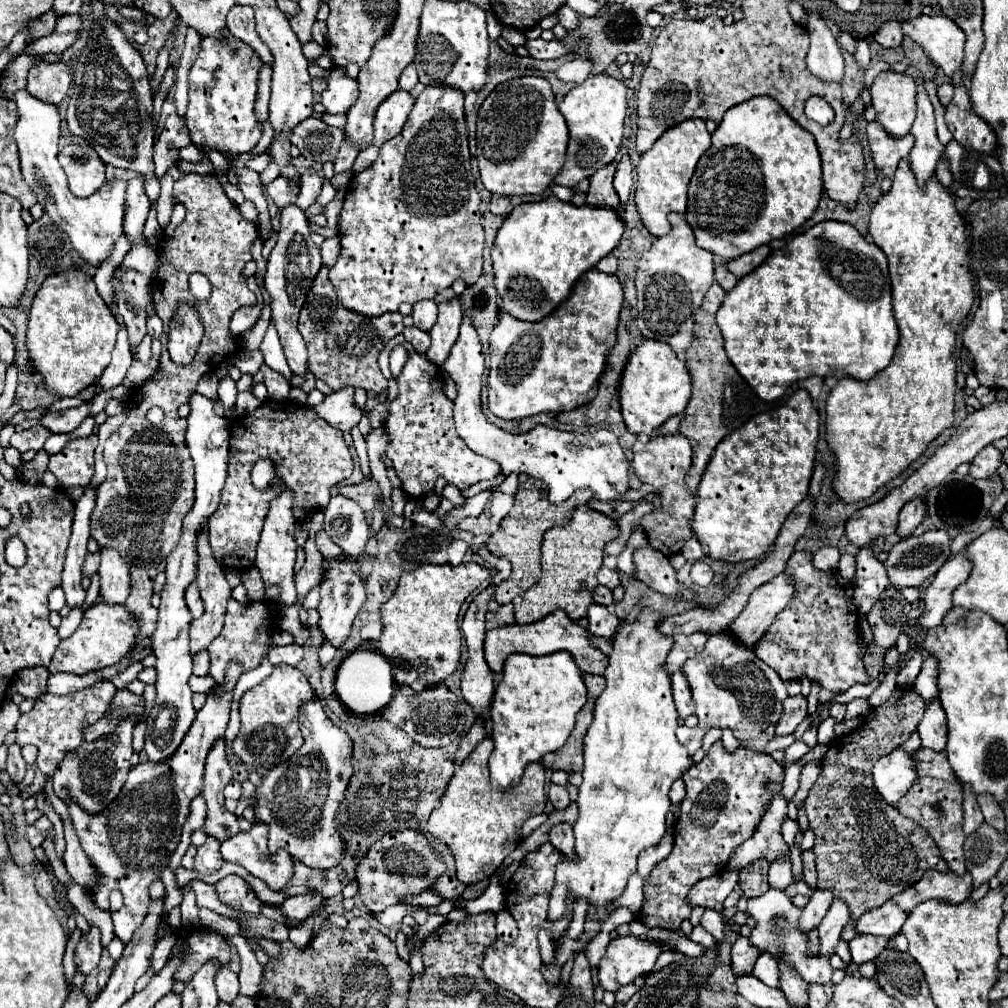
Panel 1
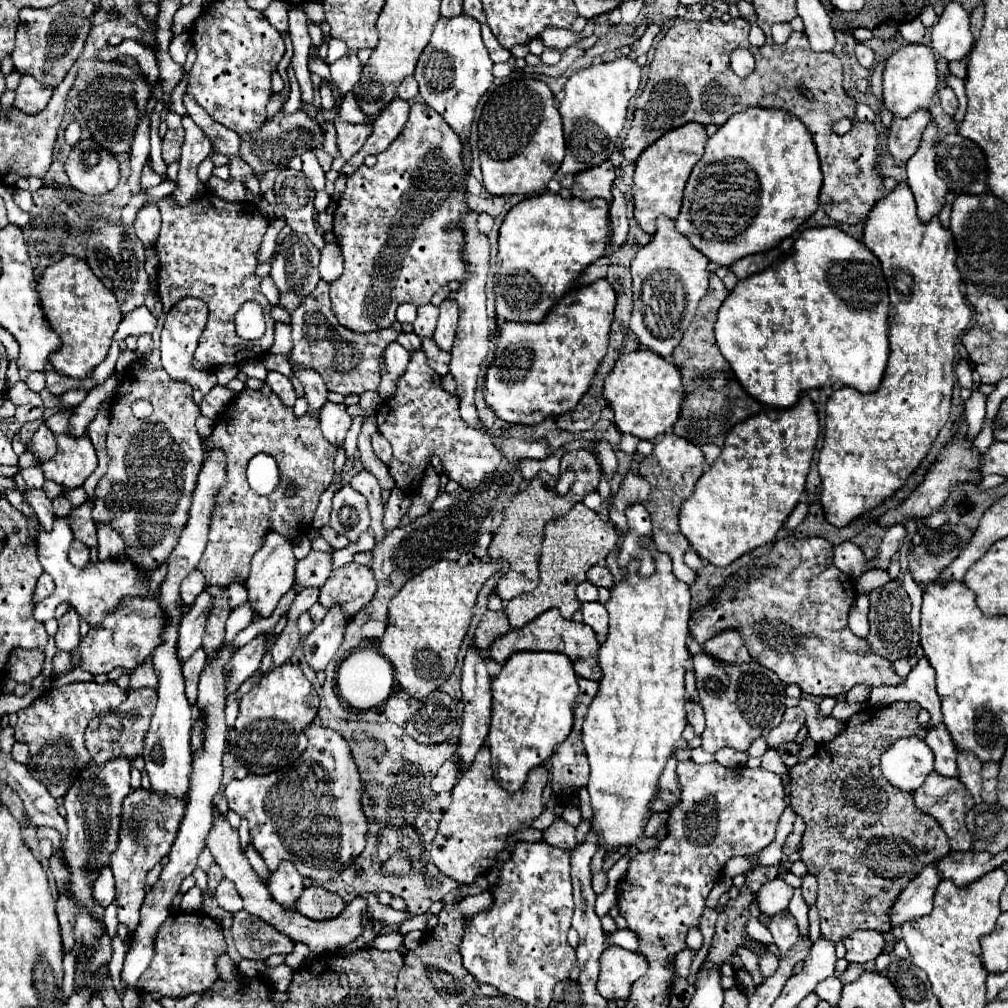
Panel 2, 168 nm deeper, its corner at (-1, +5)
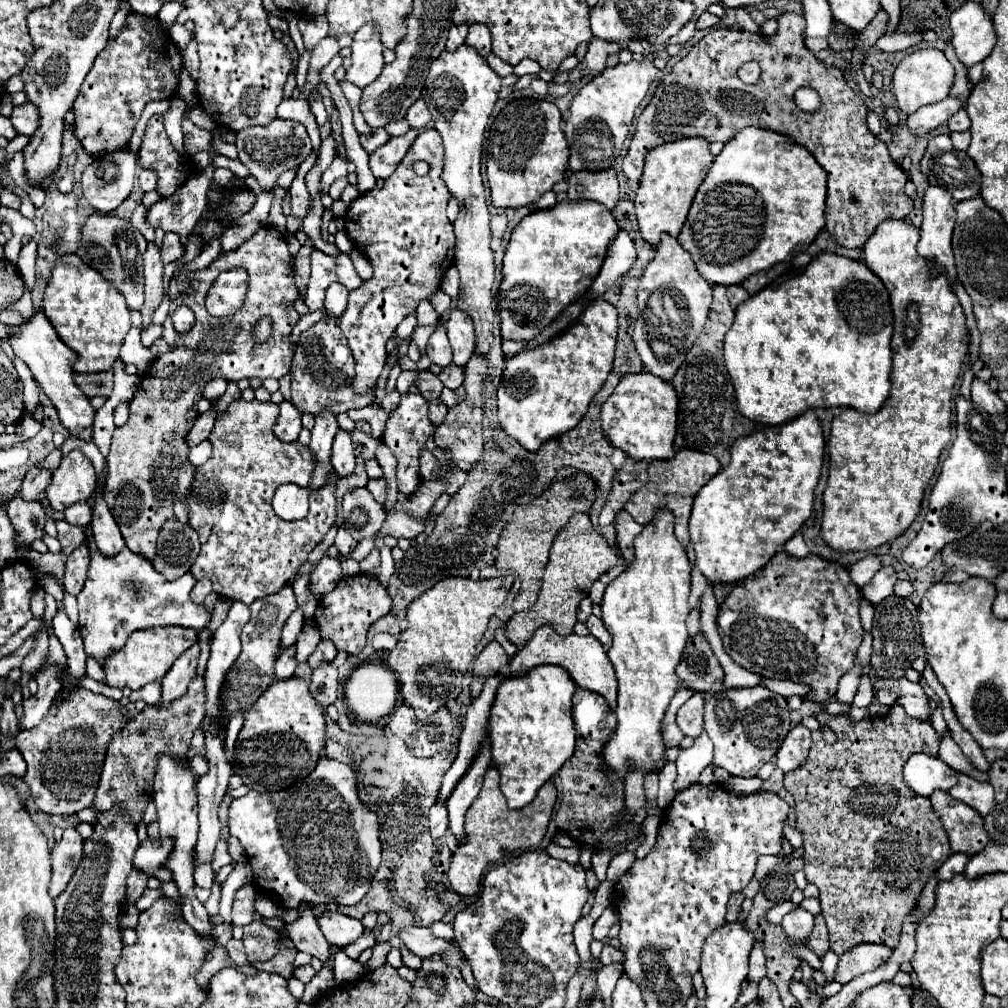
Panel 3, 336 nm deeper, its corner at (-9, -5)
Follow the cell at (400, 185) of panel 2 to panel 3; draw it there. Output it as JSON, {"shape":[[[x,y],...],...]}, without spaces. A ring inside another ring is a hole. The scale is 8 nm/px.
{"shape":[[[424,129],[410,151],[406,153],[404,161],[398,165],[398,169],[392,173],[390,179],[378,189],[372,189],[364,195],[360,195],[356,201],[352,201],[352,207],[344,215],[346,223],[346,233],[352,241],[352,245],[368,257],[368,261],[374,267],[374,277],[364,281],[364,285],[358,291],[350,293],[348,299],[348,309],[340,317],[338,325],[348,339],[348,345],[354,353],[354,363],[356,363],[356,375],[354,375],[354,391],[368,391],[370,387],[376,385],[384,363],[386,363],[386,341],[394,335],[398,323],[416,311],[418,303],[422,299],[428,299],[438,287],[444,271],[452,265],[454,257],[454,227],[446,217],[446,205],[450,201],[450,191],[444,185],[442,179],[442,161],[444,161],[444,149],[442,149],[442,139],[436,129]],[[414,161],[428,161],[430,163],[430,173],[424,177],[418,177],[412,169]]]}

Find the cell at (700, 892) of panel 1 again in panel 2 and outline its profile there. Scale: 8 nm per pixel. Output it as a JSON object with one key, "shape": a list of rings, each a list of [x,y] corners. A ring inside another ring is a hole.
{"shape":[[[746,937],[746,945],[758,955],[760,973],[762,973],[764,977],[770,977],[770,975],[776,971],[776,967],[778,967],[778,957],[776,957],[774,953],[770,953],[762,943],[756,943],[754,939],[748,939],[748,937]]]}

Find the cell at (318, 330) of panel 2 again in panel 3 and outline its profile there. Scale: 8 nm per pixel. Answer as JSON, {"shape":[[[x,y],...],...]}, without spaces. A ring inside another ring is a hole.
{"shape":[[[322,317],[316,325],[300,335],[296,355],[292,361],[292,403],[298,407],[298,413],[318,415],[318,411],[334,411],[344,413],[350,409],[360,409],[372,403],[376,389],[370,389],[366,395],[356,395],[352,391],[352,377],[354,377],[354,359],[352,351],[342,335],[338,323],[332,317]]]}

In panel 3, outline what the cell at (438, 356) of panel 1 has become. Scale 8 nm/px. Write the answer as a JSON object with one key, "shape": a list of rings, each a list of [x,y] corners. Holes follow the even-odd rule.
{"shape":[[[452,309],[446,323],[446,331],[448,331],[448,341],[452,345],[452,351],[454,351],[454,363],[464,367],[470,361],[470,355],[474,353],[474,347],[476,347],[474,325],[472,325],[470,315],[466,315],[460,309]]]}

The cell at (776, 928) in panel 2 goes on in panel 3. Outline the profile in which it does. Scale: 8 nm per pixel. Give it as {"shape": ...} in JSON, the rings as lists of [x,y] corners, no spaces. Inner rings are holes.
{"shape":[[[796,907],[792,913],[788,913],[782,919],[782,927],[784,931],[790,935],[790,939],[806,939],[812,933],[814,927],[814,915],[808,913],[802,907]]]}

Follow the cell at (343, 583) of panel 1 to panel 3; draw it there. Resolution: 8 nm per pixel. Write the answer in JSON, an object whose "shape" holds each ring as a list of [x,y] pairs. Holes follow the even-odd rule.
{"shape":[[[324,663],[324,665],[320,665],[320,667],[312,673],[310,691],[312,691],[316,703],[318,703],[322,709],[326,709],[326,707],[330,707],[330,705],[336,703],[338,691],[340,691],[340,683],[338,683],[336,667],[334,667],[332,663]]]}

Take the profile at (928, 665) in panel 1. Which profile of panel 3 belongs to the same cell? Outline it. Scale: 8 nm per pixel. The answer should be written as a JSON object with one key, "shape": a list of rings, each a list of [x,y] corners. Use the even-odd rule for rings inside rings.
{"shape":[[[946,735],[946,737],[942,739],[942,745],[940,745],[940,753],[938,753],[938,757],[940,757],[944,763],[948,763],[952,769],[956,769],[958,773],[970,775],[972,779],[978,779],[978,781],[988,781],[988,779],[990,779],[988,773],[978,771],[978,769],[966,759],[966,755],[962,755],[960,747],[954,743],[954,739],[952,739],[950,735]]]}

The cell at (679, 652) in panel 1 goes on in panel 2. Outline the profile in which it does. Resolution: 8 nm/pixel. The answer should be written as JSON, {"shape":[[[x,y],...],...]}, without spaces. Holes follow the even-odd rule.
{"shape":[[[786,537],[752,565],[766,563],[770,569],[754,573],[744,587],[726,589],[718,601],[692,613],[690,633],[700,645],[728,627],[740,629],[754,661],[774,671],[784,683],[796,683],[808,695],[838,697],[854,685],[902,683],[890,661],[872,653],[866,639],[850,633],[848,613],[856,589],[854,579],[832,563],[832,543],[820,537]]]}

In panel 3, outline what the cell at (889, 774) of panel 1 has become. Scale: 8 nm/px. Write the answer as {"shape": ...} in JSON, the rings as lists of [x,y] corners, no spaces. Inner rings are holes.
{"shape":[[[918,753],[904,765],[904,779],[916,795],[930,797],[936,789],[950,791],[956,785],[958,775],[952,767],[942,763],[942,759]]]}

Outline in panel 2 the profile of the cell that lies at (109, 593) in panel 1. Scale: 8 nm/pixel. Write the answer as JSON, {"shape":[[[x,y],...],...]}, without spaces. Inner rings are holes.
{"shape":[[[96,525],[98,529],[98,553],[100,561],[110,561],[114,557],[126,557],[126,545],[122,537],[108,525]]]}

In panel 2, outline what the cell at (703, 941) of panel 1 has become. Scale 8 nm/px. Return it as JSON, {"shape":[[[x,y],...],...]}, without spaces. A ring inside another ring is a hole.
{"shape":[[[684,947],[684,951],[676,957],[676,963],[678,963],[678,973],[682,977],[688,977],[688,971],[690,971],[690,965],[694,961],[694,957],[698,955],[698,951],[690,949],[690,947]]]}

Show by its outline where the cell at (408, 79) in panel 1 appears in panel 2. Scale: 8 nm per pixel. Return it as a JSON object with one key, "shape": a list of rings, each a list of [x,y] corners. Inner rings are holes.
{"shape":[[[406,77],[406,81],[402,81],[402,85],[398,87],[398,97],[404,101],[412,101],[418,95],[418,83],[414,81],[414,77]]]}

